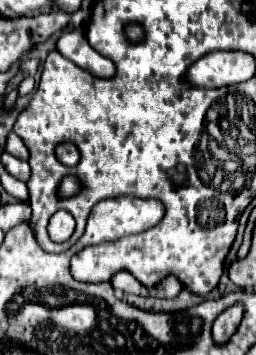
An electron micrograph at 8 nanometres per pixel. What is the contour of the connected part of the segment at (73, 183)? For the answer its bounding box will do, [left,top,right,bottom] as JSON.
[59,176,81,198]

